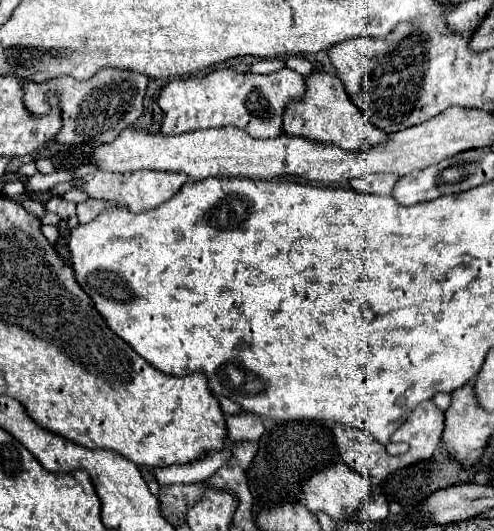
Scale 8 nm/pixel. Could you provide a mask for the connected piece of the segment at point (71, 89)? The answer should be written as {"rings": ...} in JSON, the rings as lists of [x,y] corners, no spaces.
{"rings":[[[102,68],[94,78],[86,82],[78,82],[70,76],[62,76],[58,80],[50,80],[44,84],[30,82],[28,78],[22,80],[24,88],[24,106],[30,114],[42,116],[52,110],[48,102],[48,94],[54,92],[58,94],[58,108],[60,108],[60,118],[62,118],[62,128],[54,136],[58,144],[76,144],[76,142],[86,142],[86,136],[98,144],[112,142],[124,128],[136,122],[136,118],[142,114],[144,106],[144,94],[146,94],[148,78],[138,76],[136,72],[114,72],[112,68]]]}

